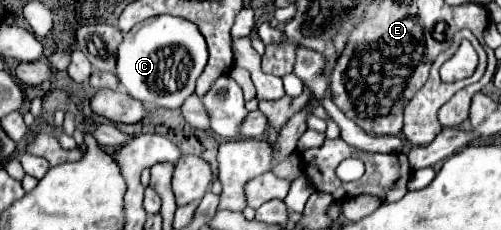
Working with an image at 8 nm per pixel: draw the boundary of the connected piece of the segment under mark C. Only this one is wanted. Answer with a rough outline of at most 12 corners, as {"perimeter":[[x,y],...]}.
{"perimeter":[[133,26],[115,76],[155,108],[181,108],[207,64],[197,26]]}

